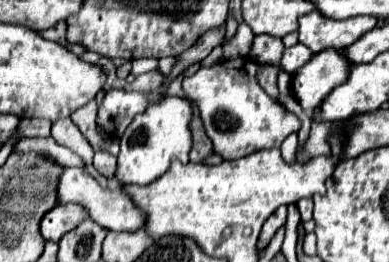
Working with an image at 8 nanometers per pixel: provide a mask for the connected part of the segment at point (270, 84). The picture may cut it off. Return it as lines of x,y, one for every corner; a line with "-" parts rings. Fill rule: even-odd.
267,65
261,69
261,75
259,75
259,81
261,81
261,87
265,89
265,93
273,99
279,99
279,89
277,89
277,75
279,75
279,69
275,65

